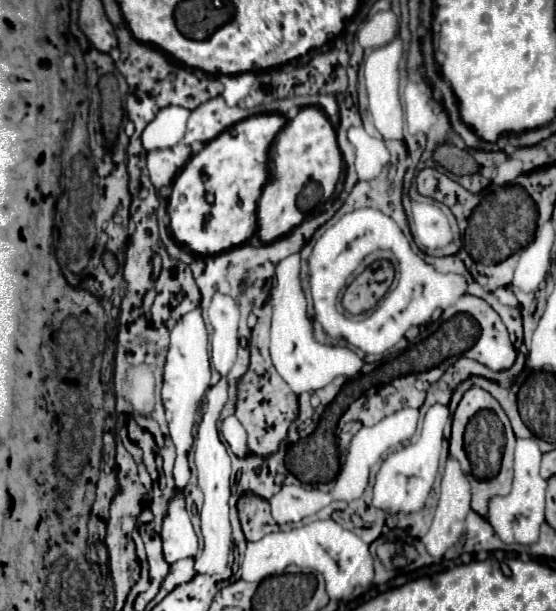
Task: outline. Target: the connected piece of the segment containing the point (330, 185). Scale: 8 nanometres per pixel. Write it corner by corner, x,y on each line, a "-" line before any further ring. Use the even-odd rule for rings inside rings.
316,106
302,108
296,118
288,120
286,126
276,134
270,150
268,162
268,182
262,188
258,198
258,238
262,242
272,242
282,238
284,234
292,232
296,226
304,222
304,212
300,212
296,198
302,188
312,180
324,188
324,198
336,188
342,170
342,154
336,144
336,132
330,126
326,114

